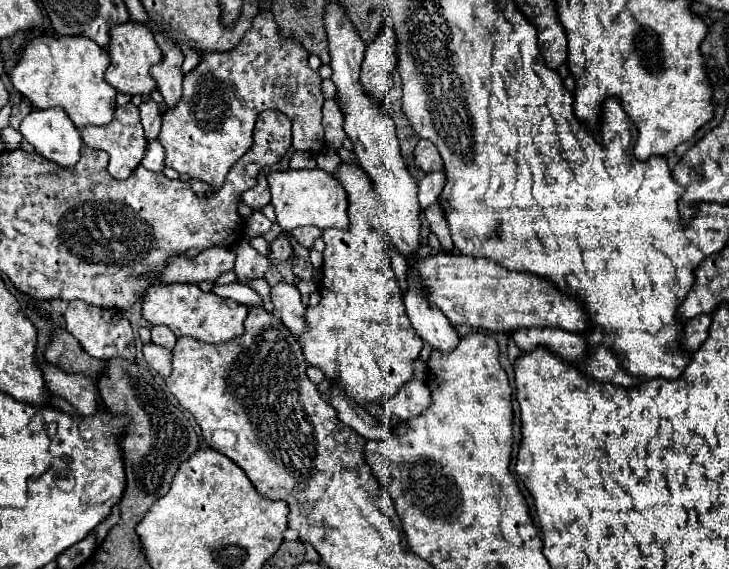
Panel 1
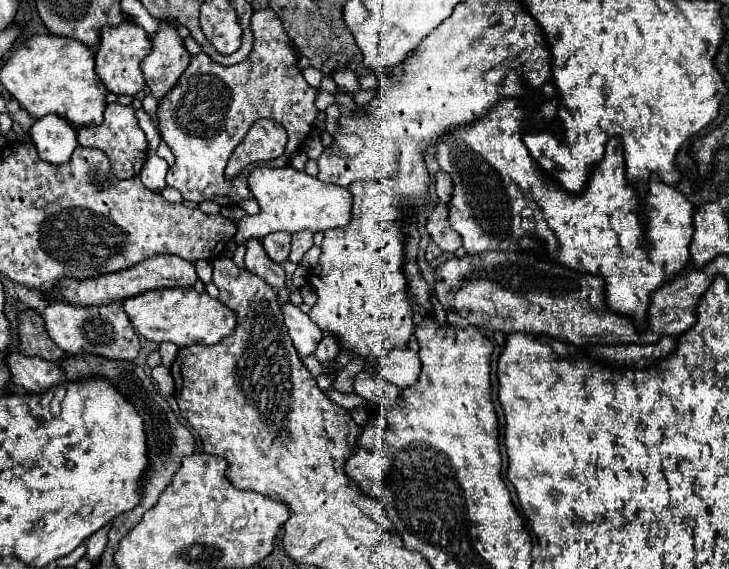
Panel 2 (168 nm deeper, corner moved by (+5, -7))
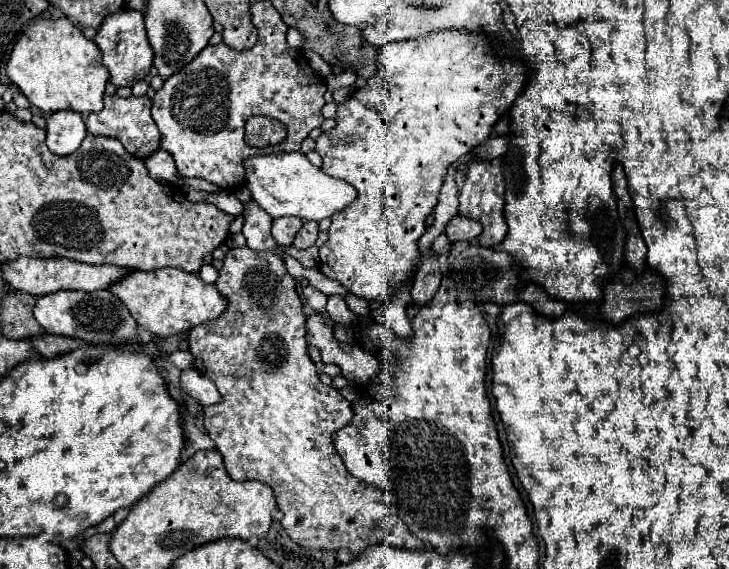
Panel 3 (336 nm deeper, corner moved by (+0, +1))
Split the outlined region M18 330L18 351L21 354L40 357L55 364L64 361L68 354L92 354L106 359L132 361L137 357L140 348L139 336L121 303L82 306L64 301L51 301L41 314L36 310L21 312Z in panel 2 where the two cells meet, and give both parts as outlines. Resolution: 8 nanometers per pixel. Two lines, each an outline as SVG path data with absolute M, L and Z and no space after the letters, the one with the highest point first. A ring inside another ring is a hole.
M51 301L40 315L43 316L49 337L67 354L92 354L106 359L132 361L139 353L139 336L121 303L82 306L64 301Z
M36 310L21 312L19 315L18 351L23 355L43 358L44 361L60 364L68 354L52 341L45 329L43 316Z

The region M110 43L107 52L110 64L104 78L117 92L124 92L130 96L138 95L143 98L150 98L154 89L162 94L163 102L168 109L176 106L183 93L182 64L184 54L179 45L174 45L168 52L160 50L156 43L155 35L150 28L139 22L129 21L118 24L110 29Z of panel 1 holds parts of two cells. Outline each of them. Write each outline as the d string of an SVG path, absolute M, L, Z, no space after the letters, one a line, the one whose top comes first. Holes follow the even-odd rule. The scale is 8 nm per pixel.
M129 21L118 24L110 29L110 43L107 52L110 64L104 78L117 92L124 92L130 96L138 95L143 98L150 98L151 92L157 89L156 82L150 76L151 66L157 64L162 59L162 50L156 43L155 35L150 28L139 22Z
M174 45L168 52L162 53L162 59L151 66L150 76L156 82L157 90L162 94L168 109L176 106L183 93L182 64L184 54L179 45Z

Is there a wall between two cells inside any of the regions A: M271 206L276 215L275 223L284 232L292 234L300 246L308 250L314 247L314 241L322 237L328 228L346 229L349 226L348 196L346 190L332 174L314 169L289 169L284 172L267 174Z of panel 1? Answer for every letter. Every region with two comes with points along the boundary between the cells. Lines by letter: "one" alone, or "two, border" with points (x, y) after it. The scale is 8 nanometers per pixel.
A: two, border (322, 231), (314, 225), (302, 225), (288, 232)

